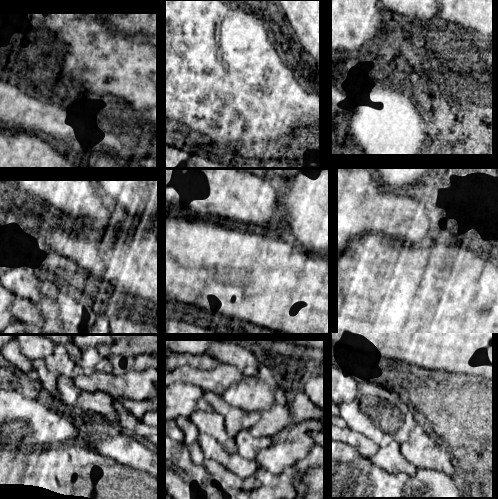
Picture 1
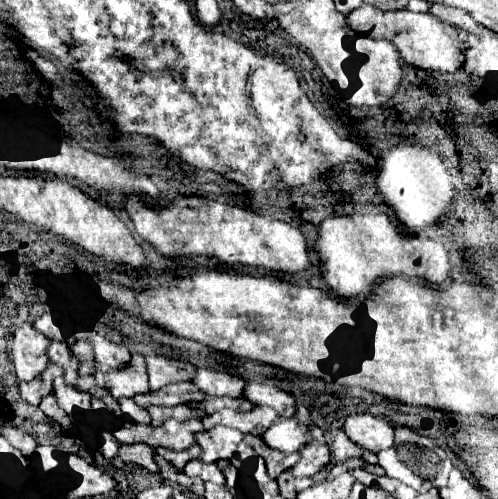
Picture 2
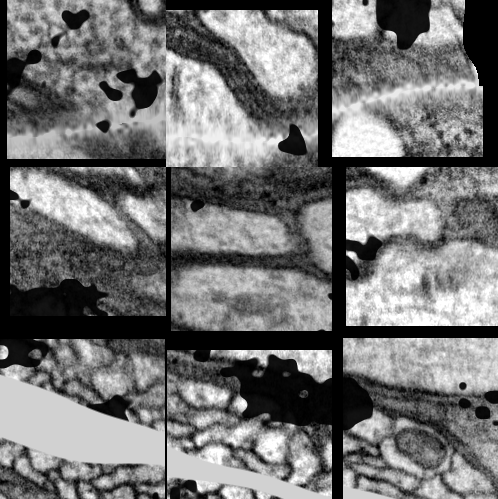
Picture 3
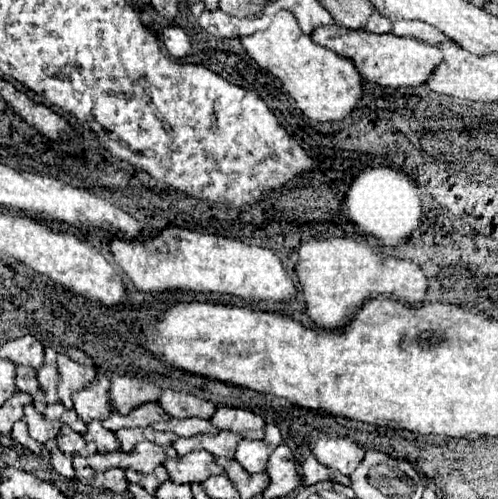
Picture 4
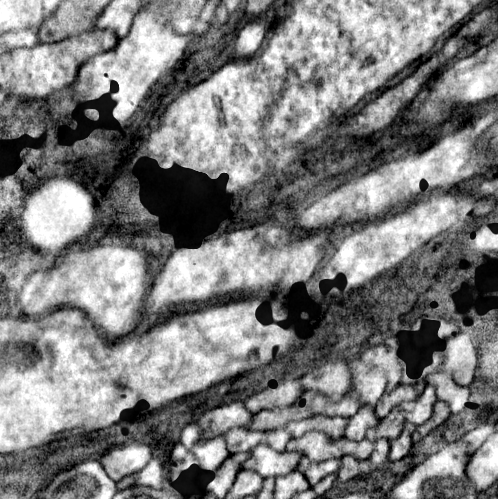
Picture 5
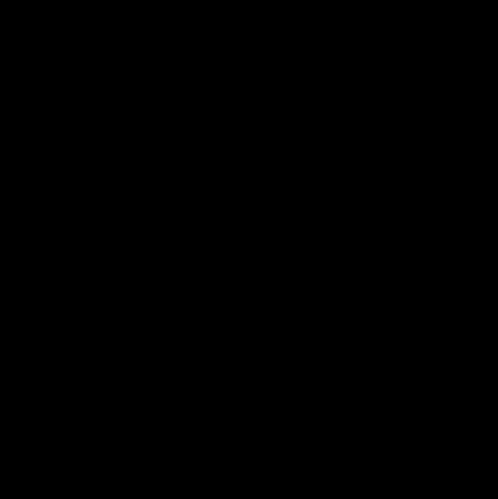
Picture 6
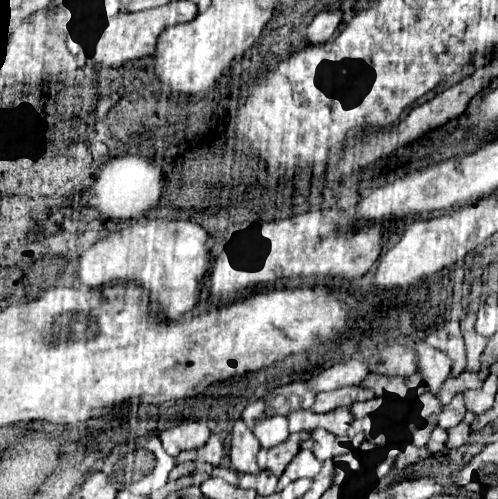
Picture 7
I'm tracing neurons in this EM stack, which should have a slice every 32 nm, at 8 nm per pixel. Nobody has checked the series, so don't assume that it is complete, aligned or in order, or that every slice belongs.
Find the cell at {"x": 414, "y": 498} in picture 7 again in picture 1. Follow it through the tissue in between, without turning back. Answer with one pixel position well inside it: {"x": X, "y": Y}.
{"x": 125, "y": 450}

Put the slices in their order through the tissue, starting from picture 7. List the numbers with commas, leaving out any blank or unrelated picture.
7, 5, 4, 3, 2, 1

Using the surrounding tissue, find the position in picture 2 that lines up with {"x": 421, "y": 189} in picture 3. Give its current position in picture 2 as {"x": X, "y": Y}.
{"x": 434, "y": 229}

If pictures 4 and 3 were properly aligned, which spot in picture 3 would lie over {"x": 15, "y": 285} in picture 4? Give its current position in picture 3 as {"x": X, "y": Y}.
{"x": 34, "y": 239}

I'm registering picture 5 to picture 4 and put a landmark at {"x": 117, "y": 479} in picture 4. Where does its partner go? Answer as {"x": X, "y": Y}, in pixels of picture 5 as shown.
{"x": 346, "y": 467}

